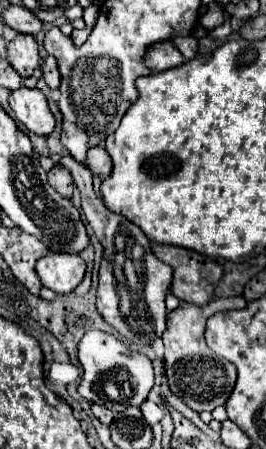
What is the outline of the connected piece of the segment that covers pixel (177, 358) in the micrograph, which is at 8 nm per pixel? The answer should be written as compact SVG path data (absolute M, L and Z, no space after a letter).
M243 296L233 298L215 298L205 308L201 306L179 306L177 310L169 312L167 316L167 332L163 336L165 344L165 374L169 380L169 388L173 394L177 394L181 400L185 400L195 412L203 410L215 410L217 406L223 406L227 398L231 396L237 380L235 366L217 356L209 350L205 344L205 322L217 312L227 312L232 309L243 309L247 306Z

